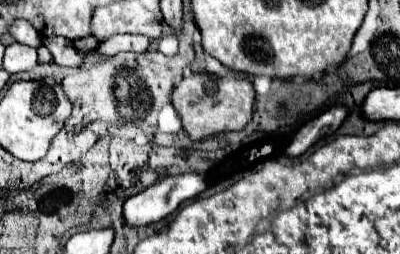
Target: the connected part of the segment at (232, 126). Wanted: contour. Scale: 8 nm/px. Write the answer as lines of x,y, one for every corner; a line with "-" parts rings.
192,73
184,77
172,95
172,105
178,111
184,131
190,139
202,139
208,135
224,133
224,131
240,131
252,119
254,105
254,85
248,75
212,75
212,73

